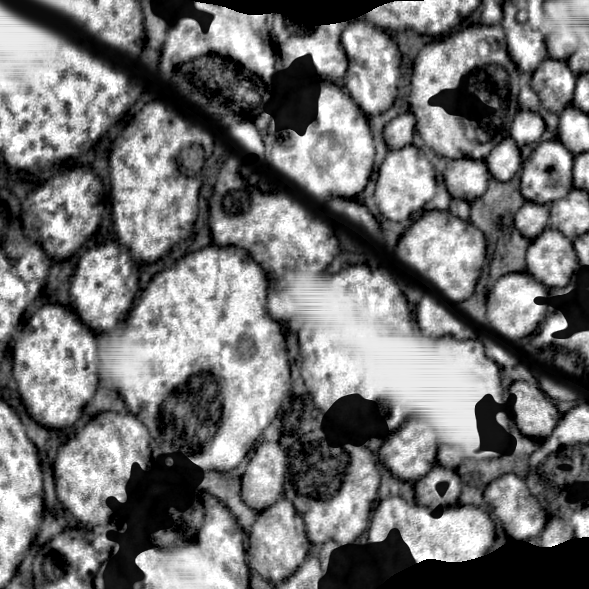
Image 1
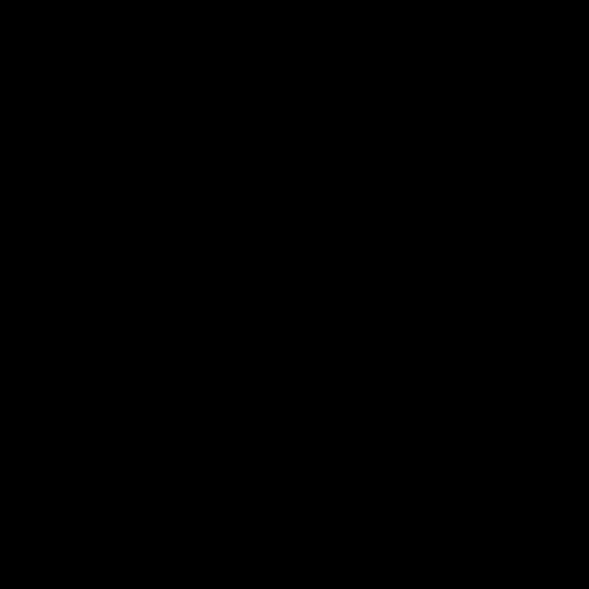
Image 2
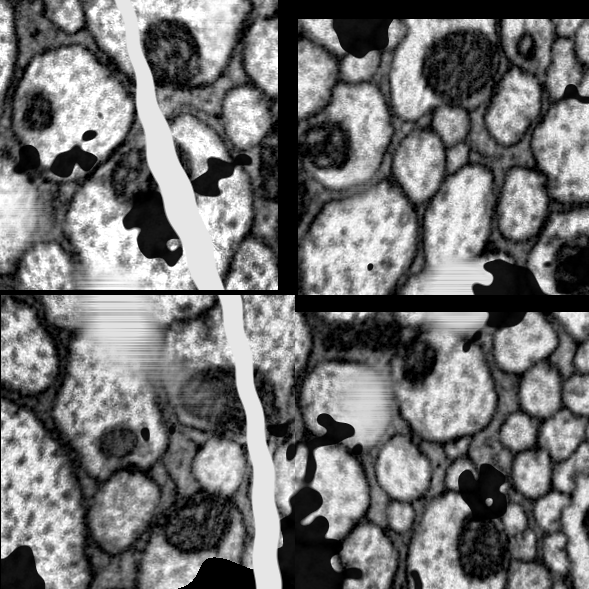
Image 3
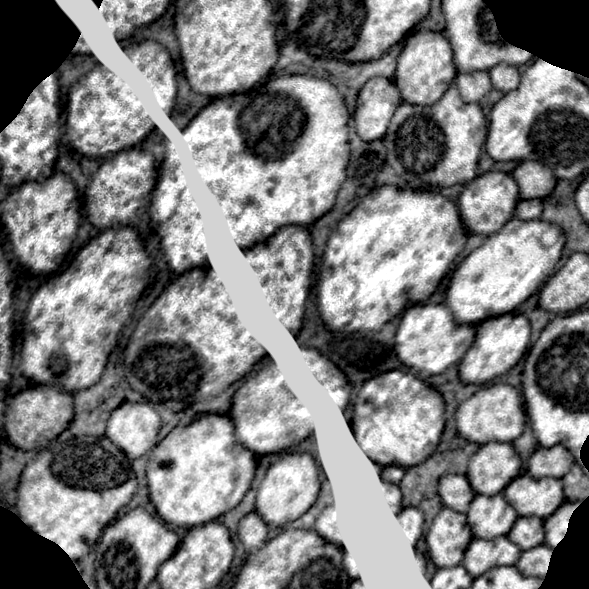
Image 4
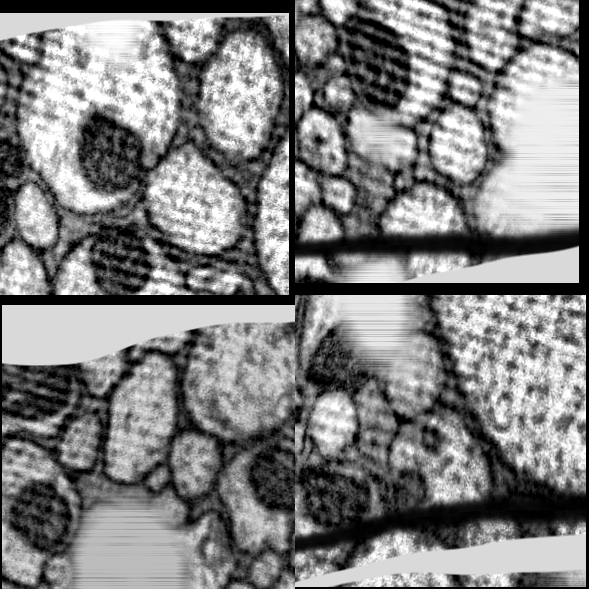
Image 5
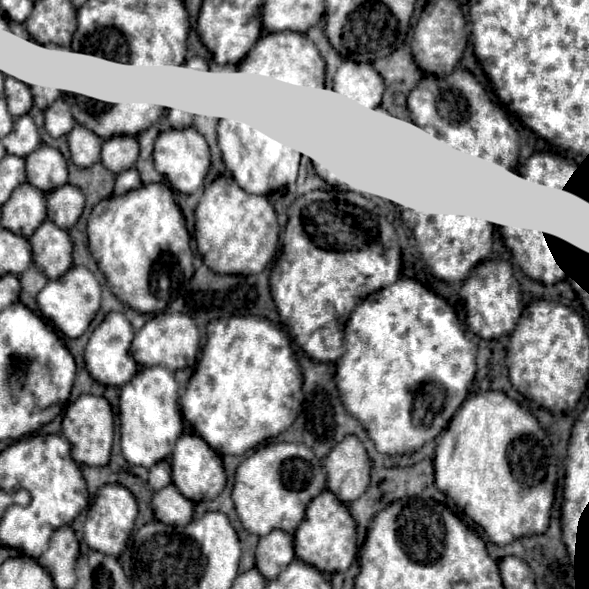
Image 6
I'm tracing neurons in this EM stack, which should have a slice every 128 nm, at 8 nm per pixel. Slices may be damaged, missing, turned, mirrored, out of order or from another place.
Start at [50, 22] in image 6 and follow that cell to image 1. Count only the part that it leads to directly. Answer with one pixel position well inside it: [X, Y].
[555, 85]

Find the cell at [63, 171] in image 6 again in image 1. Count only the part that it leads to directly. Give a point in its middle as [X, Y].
[548, 176]

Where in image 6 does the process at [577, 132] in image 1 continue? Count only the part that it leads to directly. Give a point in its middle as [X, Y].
[24, 138]

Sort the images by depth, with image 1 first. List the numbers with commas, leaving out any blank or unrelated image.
1, 5, 4, 3, 6

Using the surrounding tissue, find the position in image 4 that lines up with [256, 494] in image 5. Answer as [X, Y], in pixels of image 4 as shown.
[454, 144]

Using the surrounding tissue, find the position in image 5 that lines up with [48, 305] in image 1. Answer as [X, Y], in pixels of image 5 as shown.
[246, 36]

